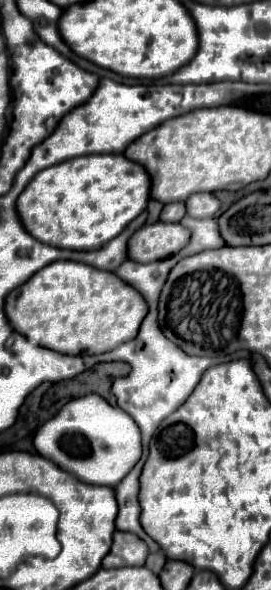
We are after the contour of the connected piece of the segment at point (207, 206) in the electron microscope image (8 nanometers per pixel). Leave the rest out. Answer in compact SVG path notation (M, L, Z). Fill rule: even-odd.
M193 194L185 202L187 216L191 218L211 218L219 210L221 202L213 194Z

